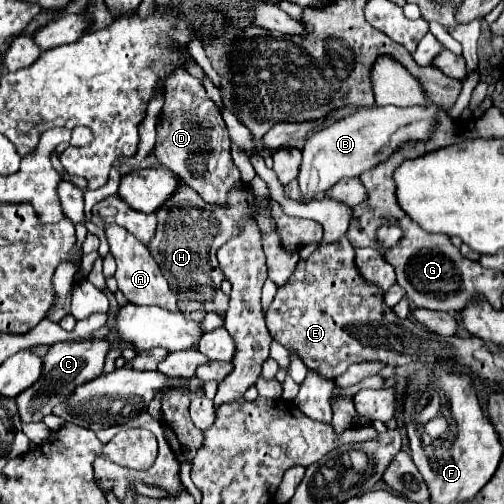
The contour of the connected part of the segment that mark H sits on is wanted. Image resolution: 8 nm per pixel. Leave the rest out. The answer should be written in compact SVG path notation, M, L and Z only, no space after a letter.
M181 184L181 190L161 206L157 212L157 234L149 244L153 258L161 266L173 294L177 296L177 306L181 312L193 312L197 308L205 308L207 312L227 310L227 294L221 290L223 272L219 268L215 250L225 244L231 236L239 234L237 224L245 224L247 218L257 210L257 200L253 198L249 188L233 188L229 194L229 206L209 206L189 190L189 186Z

